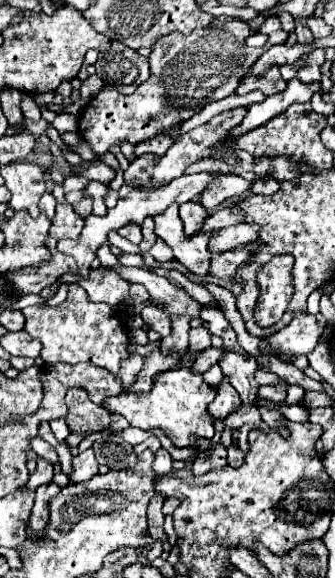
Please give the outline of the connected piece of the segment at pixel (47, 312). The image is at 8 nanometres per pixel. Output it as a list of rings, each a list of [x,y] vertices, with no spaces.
[[[68,284],[68,298],[60,306],[26,306],[22,314],[26,318],[24,330],[44,344],[40,354],[44,364],[66,362],[74,366],[80,362],[90,362],[118,374],[120,362],[130,356],[126,350],[130,344],[128,326],[118,316],[116,308],[90,302],[86,290],[78,284]]]

